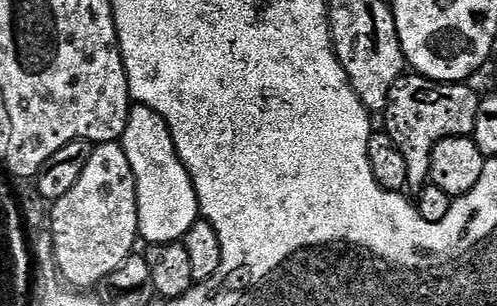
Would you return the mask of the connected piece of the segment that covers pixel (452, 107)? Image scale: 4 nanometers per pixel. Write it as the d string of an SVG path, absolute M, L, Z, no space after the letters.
M403 74L391 86L387 106L383 113L384 131L395 142L399 154L407 161L409 188L420 189L428 181L431 170L431 154L443 138L452 136L472 137L475 118L479 114L481 96L469 89L468 83L444 84L429 80L426 76Z

